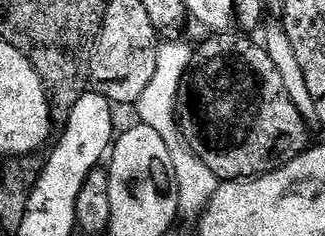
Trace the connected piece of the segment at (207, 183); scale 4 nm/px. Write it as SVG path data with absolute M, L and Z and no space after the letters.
M164 42L159 48L157 57L157 73L153 73L153 81L149 81L149 86L145 88L145 93L141 93L137 110L138 122L149 123L157 133L161 133L161 141L171 154L171 174L175 176L175 187L179 191L179 210L184 216L198 216L207 202L217 193L220 179L215 176L213 169L201 161L191 152L191 147L185 141L185 137L179 132L179 121L177 118L177 104L179 102L179 86L183 84L183 76L193 62L191 47L187 43L167 43Z

